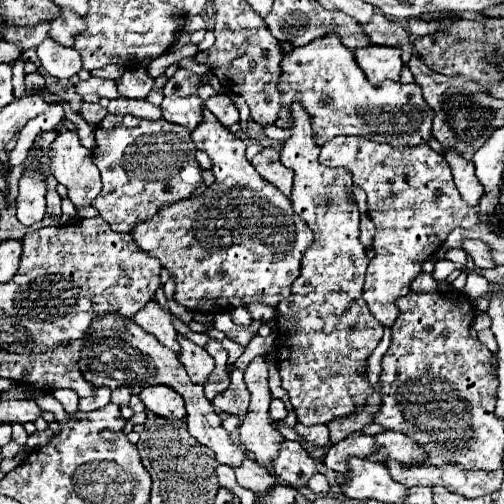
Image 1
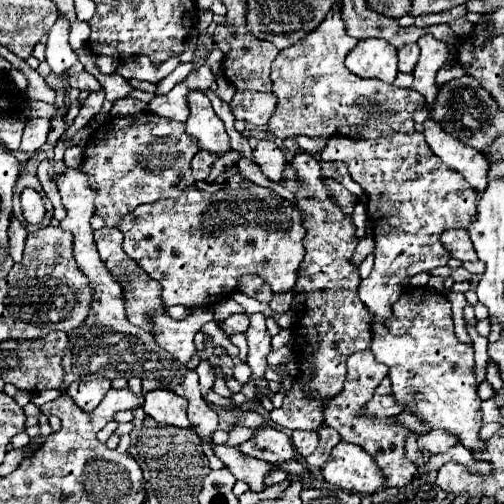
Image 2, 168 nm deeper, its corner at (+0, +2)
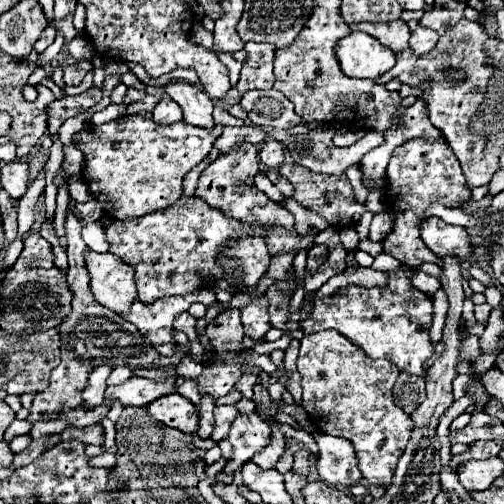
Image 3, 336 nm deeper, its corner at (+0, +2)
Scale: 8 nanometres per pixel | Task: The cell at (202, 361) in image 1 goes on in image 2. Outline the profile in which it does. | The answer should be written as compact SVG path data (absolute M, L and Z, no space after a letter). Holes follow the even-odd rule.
M160 309L160 311L152 313L152 321L154 321L152 333L156 337L156 343L162 349L166 349L182 365L188 365L196 353L194 335L210 319L214 319L212 311L204 311L204 309L194 309L182 321L168 317L168 313L164 309Z

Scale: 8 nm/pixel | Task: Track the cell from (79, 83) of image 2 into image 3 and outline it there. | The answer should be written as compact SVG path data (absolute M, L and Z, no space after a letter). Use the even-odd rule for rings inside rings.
M68 65L68 67L64 67L64 77L62 79L64 79L66 85L80 85L82 79L84 79L84 75L86 75L84 69L78 69L74 65Z

